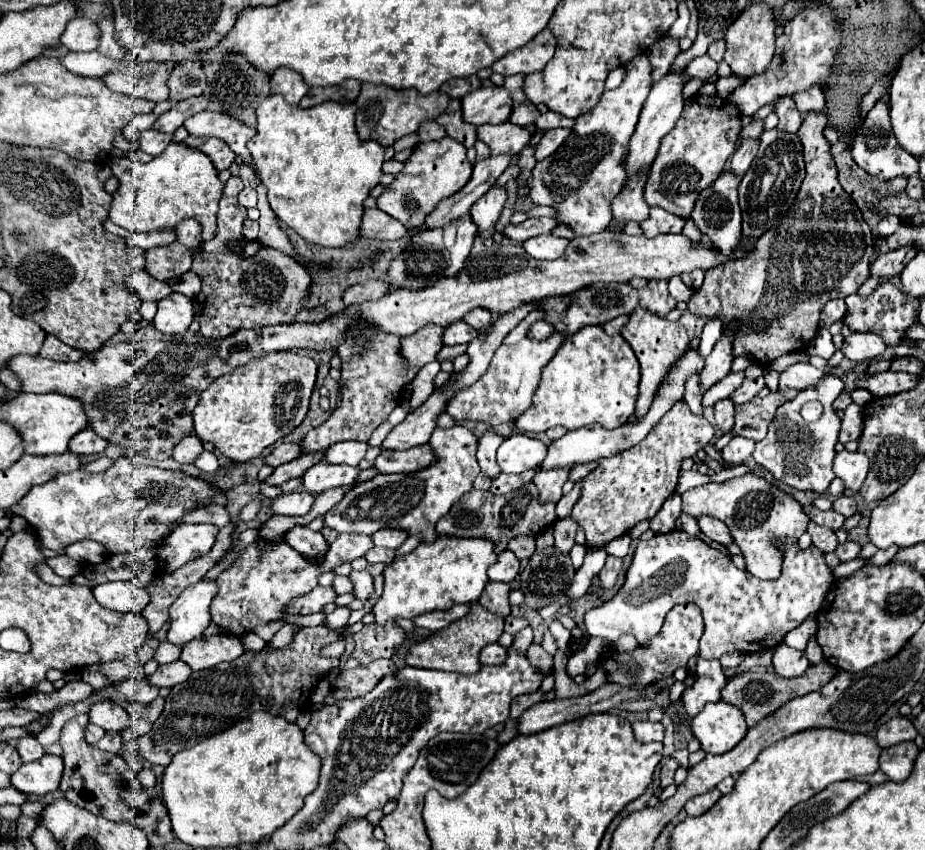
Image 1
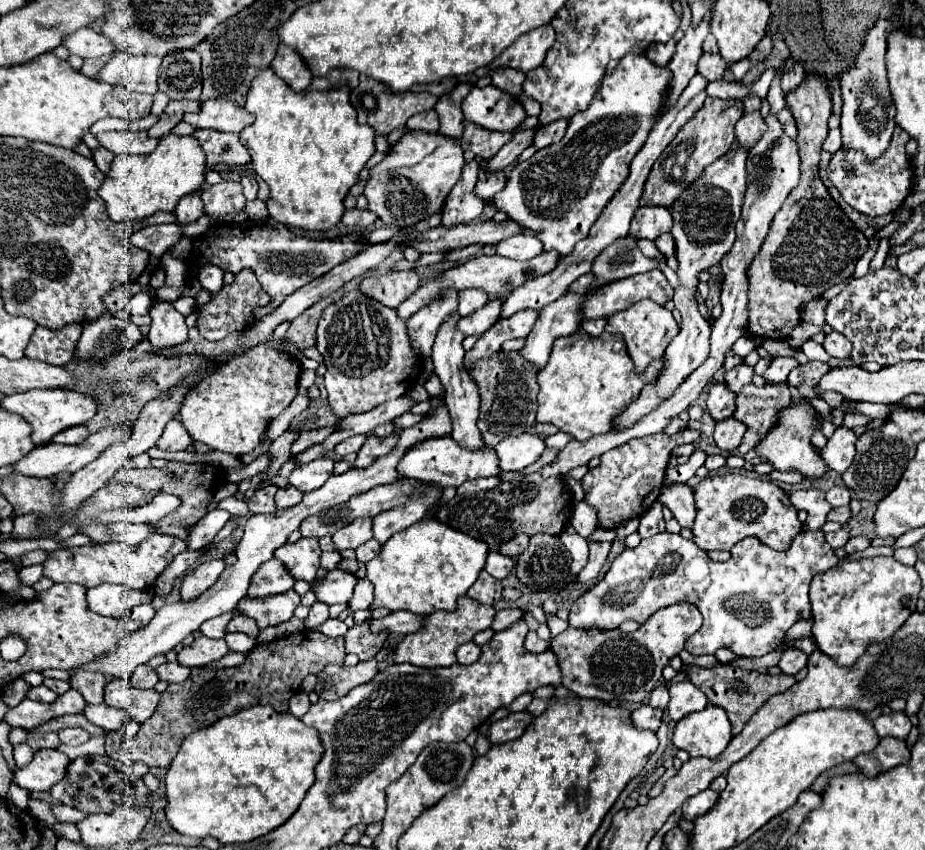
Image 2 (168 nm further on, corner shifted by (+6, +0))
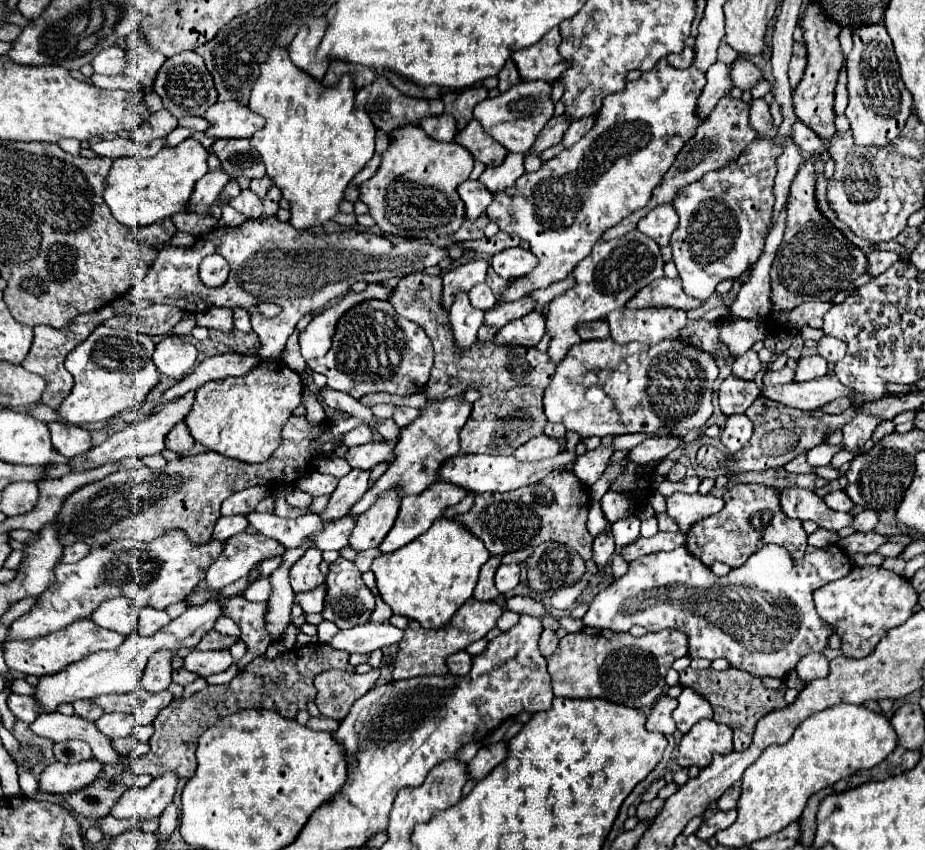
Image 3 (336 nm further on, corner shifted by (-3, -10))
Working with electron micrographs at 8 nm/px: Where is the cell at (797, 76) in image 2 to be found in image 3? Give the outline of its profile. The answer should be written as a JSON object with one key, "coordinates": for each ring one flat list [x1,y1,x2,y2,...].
{"coordinates":[[793,45,793,59,789,63,789,79,791,79,791,87,795,89,805,73,805,67,807,67,807,53,805,53,805,47,803,45]]}

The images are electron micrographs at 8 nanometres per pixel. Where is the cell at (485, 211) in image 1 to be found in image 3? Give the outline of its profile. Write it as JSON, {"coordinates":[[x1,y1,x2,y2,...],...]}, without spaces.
{"coordinates":[[509,153,505,161,499,167,487,167,479,181,491,191,491,193,501,193,507,187,511,187,521,175,523,175,523,155,521,153]]}

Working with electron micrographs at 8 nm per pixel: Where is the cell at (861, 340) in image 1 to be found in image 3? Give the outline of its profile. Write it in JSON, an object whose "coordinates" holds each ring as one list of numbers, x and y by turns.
{"coordinates":[[823,337,819,341,819,355,825,357,829,363,837,363,841,361,845,355,847,355,847,345,839,339,833,339,833,337]]}

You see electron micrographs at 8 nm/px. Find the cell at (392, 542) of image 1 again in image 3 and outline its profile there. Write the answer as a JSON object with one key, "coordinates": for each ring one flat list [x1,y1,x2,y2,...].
{"coordinates":[[435,481,435,483,429,485,423,493,403,497,403,499,401,499,401,509,399,509,397,519,395,519,395,525,391,527,391,531,387,533,387,537,383,539,383,543,379,545,379,549,381,549,383,553,393,553,393,551,397,551,399,547,411,543,411,541,417,539,421,533,425,533,437,519,441,519,447,507,457,505,465,495,467,495,467,491,457,491,457,487,449,487,449,483,437,483,437,481]]}

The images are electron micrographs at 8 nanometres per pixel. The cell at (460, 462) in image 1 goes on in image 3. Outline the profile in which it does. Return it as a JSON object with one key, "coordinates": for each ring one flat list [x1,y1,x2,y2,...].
{"coordinates":[[249,513,247,515,247,521,249,525,257,531,257,533,263,533,275,541,279,541,281,545,285,545,285,549,293,549,293,547,301,547,307,539,313,541,313,545,321,551,327,551,327,549,343,549,349,541,349,535,351,531,355,529,355,517,351,515,345,515,341,519,331,519,331,521,325,521,321,515,315,515,315,513,309,513,309,515,303,515,303,517,297,517,297,519,283,519,283,517,277,517,275,513]]}

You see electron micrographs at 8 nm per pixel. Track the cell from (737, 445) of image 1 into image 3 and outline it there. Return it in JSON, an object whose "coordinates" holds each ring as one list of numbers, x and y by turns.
{"coordinates":[[731,415,727,417,721,441,727,447,727,451,735,455,737,451,741,451,741,447,745,447,745,443,749,443,751,435,753,435,753,423,745,415]]}

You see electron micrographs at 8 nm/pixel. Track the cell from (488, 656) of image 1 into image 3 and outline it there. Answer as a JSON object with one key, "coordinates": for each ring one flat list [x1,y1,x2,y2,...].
{"coordinates":[[459,651,457,655,451,655,447,659,447,663,449,663,449,671,453,675,467,675,471,671,471,665,473,665,471,655,467,651]]}

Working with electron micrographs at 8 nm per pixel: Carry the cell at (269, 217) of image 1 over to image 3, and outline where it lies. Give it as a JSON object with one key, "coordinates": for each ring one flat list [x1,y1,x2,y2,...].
{"coordinates":[[233,101,215,103,205,113,205,119,209,121,209,129,205,131,205,135,215,137,215,139,253,137,255,131,265,127,265,119,261,119,259,115,253,115,249,107,233,103]]}

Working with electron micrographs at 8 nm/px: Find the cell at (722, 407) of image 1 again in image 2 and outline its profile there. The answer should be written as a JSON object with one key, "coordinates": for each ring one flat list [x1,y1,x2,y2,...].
{"coordinates":[[712,383,712,387,708,389,708,399,706,399,708,413,716,421,730,417,734,413,734,399,736,395,724,383]]}

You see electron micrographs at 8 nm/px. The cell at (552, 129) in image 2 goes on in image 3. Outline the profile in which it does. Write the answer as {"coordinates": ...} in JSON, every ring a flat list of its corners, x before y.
{"coordinates":[[585,117,585,119,579,119,579,121,573,121,571,125,569,125,569,129,565,131,565,135,563,135,563,147,571,147,571,145,575,145,591,127,595,125,595,117]]}

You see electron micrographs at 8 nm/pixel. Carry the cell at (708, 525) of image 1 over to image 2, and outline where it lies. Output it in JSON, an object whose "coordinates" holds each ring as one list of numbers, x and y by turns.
{"coordinates":[[688,483,664,487,658,501,662,501,672,511,674,519,682,527,692,527,692,521,696,517,696,505,694,505,692,487]]}

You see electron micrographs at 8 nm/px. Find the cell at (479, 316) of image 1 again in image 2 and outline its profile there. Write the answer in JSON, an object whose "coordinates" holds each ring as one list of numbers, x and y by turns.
{"coordinates":[[464,289,464,293,460,293,460,297,458,297,458,313,462,317,466,317,472,311,480,309,486,301,488,301,488,297,482,289]]}

